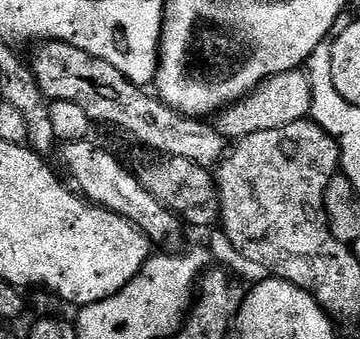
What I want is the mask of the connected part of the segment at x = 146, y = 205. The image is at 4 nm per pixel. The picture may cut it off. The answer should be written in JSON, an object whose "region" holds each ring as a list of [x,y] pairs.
{"region":[[[93,139],[70,141],[64,146],[65,165],[73,176],[72,184],[76,186],[86,201],[110,209],[120,217],[128,219],[132,225],[144,233],[146,239],[154,246],[165,251],[180,250],[181,229],[183,222],[173,210],[161,203],[155,195],[141,186],[141,181],[132,172],[125,170],[125,165],[113,153],[100,149]]]}

